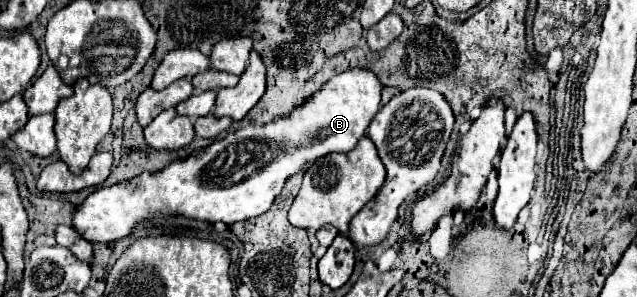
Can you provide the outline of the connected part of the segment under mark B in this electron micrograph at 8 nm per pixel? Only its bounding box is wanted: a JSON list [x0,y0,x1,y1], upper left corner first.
[72,68,382,244]

